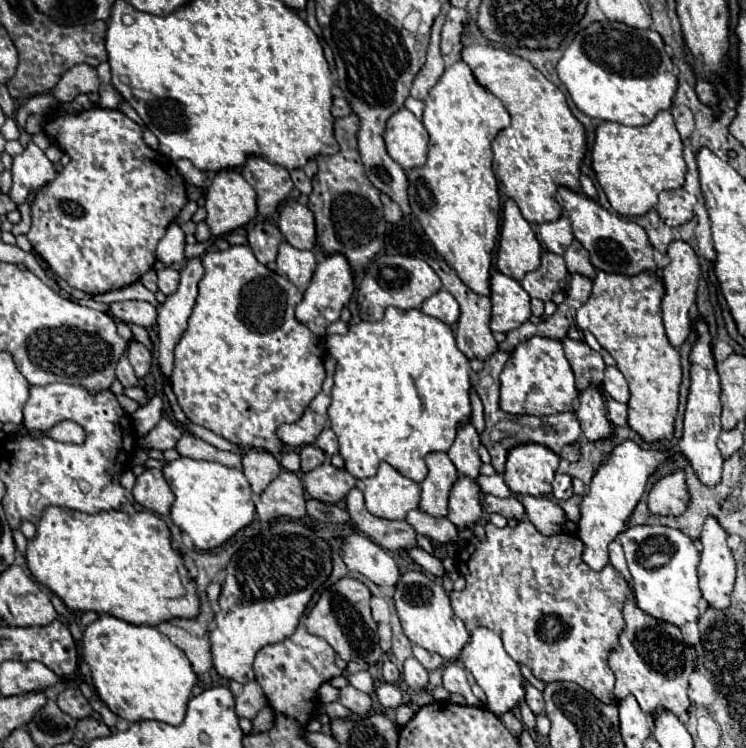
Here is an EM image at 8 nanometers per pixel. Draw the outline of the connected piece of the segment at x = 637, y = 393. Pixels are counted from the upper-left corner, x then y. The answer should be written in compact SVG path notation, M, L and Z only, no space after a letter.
M597 271L593 279L593 293L581 309L577 309L575 323L579 329L595 335L599 345L611 353L619 371L629 383L629 425L645 441L663 441L673 437L673 423L679 407L681 363L679 351L669 343L663 319L661 299L665 285L655 273L617 275Z

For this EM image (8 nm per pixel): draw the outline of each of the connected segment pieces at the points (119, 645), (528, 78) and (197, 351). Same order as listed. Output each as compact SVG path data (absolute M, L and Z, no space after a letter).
M101 615L97 621L93 621L83 631L83 655L85 663L91 669L93 683L97 687L99 697L107 703L107 707L129 721L141 721L141 719L155 719L169 725L179 725L185 717L187 701L197 685L197 675L191 669L189 659L181 649L177 649L163 633L159 633L155 627L149 625L131 625L123 619L117 619L113 615Z
M489 43L465 45L461 59L469 65L477 83L493 93L511 115L511 125L491 143L499 191L517 201L529 223L555 221L561 217L561 207L555 199L557 189L569 187L579 191L579 165L585 155L583 125L569 111L565 95L527 59Z
M233 245L233 247L225 249L225 251L205 253L201 257L201 261L203 261L203 267L205 267L205 275L199 281L199 295L197 295L193 313L189 317L189 327L181 335L179 343L175 345L175 369L173 369L173 375L171 375L173 393L177 395L177 403L179 403L181 411L185 413L185 417L189 421L207 427L209 431L217 433L219 437L225 437L227 441L239 445L241 449L253 449L255 447L255 449L265 449L265 451L277 455L281 451L281 447L283 447L281 441L277 441L277 435L275 435L277 425L297 421L297 417L301 417L301 413L305 411L305 405L309 405L309 401L321 391L321 385L323 385L323 379L325 379L325 369L323 369L325 339L313 337L313 333L309 333L309 329L305 329L305 325L301 325L295 319L295 307L303 297L297 291L297 287L289 279L277 275L275 271L271 271L263 263L259 263L249 245Z

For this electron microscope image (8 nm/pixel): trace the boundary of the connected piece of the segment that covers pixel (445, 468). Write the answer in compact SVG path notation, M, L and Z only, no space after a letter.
M435 451L425 457L425 463L429 467L427 477L421 481L421 511L429 513L433 517L445 517L447 515L447 501L449 491L453 483L457 481L459 473L447 453Z

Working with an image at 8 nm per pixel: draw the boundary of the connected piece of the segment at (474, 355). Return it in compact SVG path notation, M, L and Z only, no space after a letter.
M433 259L433 261L429 261L429 265L433 265L433 269L437 269L437 275L441 277L443 289L449 291L449 293L457 299L457 303L459 303L459 307L461 307L461 317L459 317L459 321L457 321L457 331L455 331L455 339L457 339L459 351L461 351L467 359L479 359L479 361L489 359L489 357L497 351L497 341L493 339L493 331L489 329L491 299L487 299L485 295L473 293L473 291L457 277L457 273L453 271L453 267L449 267L443 259Z

